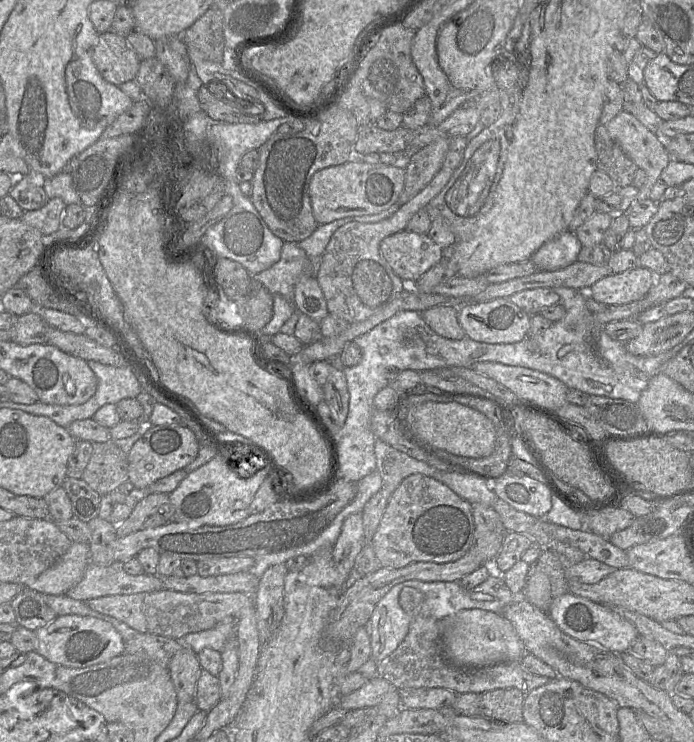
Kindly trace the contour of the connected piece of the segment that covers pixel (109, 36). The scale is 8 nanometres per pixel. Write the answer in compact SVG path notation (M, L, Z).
M111 31L98 35L92 59L100 75L116 86L135 80L140 67L140 58L126 37Z

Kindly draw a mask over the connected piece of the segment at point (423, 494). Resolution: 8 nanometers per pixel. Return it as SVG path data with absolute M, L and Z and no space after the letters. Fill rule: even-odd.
M415 474L405 478L392 494L372 545L382 568L400 569L418 562L445 564L460 559L469 551L474 531L472 504L440 481Z

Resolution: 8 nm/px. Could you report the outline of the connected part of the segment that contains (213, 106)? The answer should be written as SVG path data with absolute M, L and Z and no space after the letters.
M206 85L199 88L197 97L200 108L215 121L251 124L262 121L261 115L258 117L253 112L247 112L240 102L229 100L225 96L222 100L214 97Z

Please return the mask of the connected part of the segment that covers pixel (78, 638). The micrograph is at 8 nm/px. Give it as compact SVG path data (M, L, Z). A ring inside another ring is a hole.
M80 615L57 616L47 626L35 630L36 652L50 662L71 667L83 668L108 661L125 651L125 641L114 626L100 618Z

